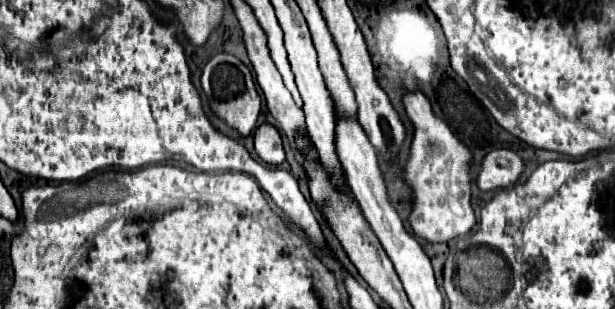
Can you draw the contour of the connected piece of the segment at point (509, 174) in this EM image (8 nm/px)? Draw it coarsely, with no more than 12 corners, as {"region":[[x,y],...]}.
{"region":[[493,150],[477,174],[479,190],[507,188],[523,172],[511,150]]}

